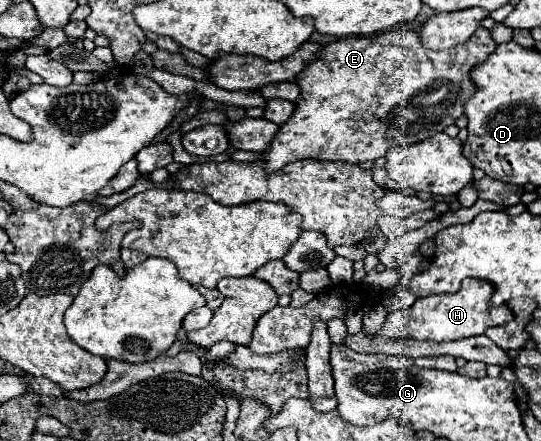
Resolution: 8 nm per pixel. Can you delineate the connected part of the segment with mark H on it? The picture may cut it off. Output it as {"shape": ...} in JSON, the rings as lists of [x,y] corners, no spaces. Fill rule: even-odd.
{"shape":[[[470,278],[462,282],[462,288],[456,294],[438,294],[438,296],[418,298],[412,308],[390,312],[384,326],[378,330],[378,336],[414,338],[414,340],[428,340],[428,342],[450,342],[450,340],[484,334],[490,326],[504,324],[514,318],[508,306],[490,306],[492,292],[494,288],[490,286],[490,282]]]}

